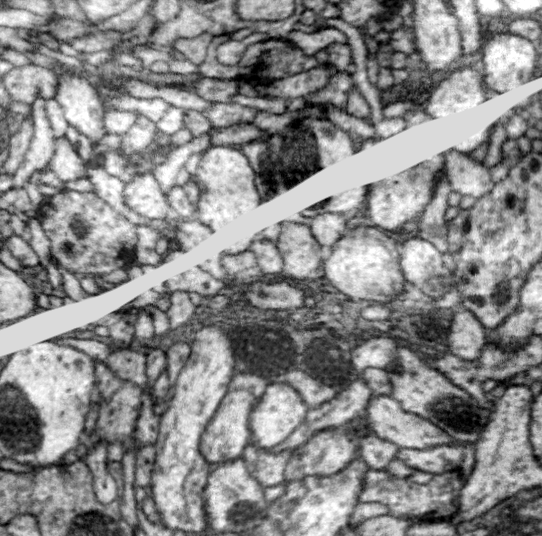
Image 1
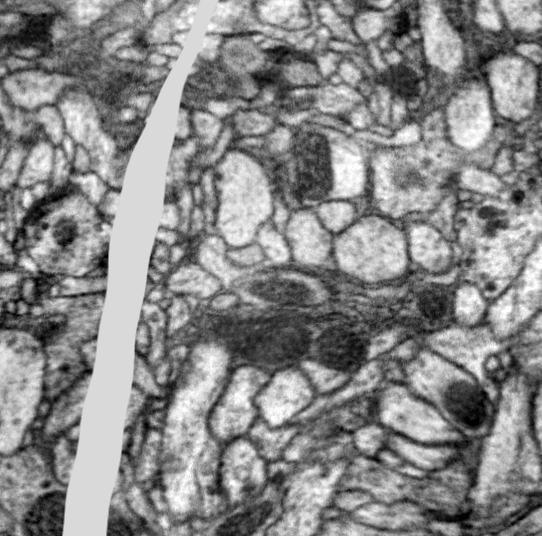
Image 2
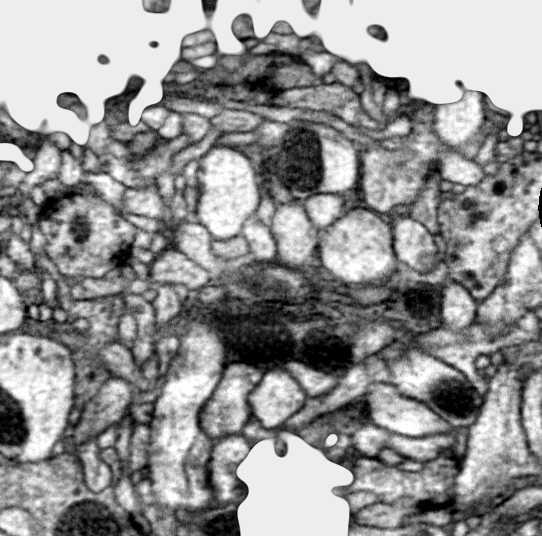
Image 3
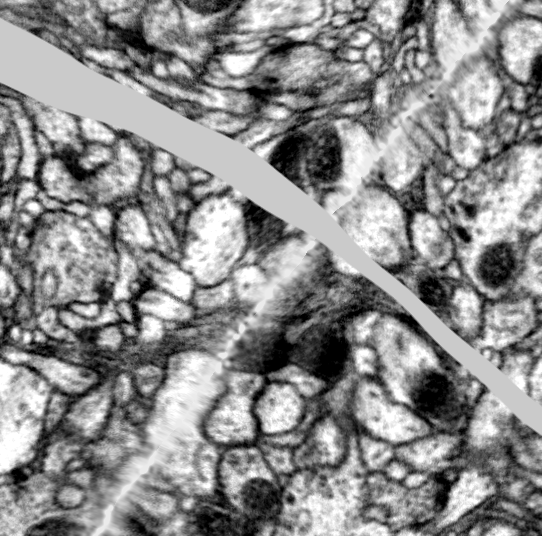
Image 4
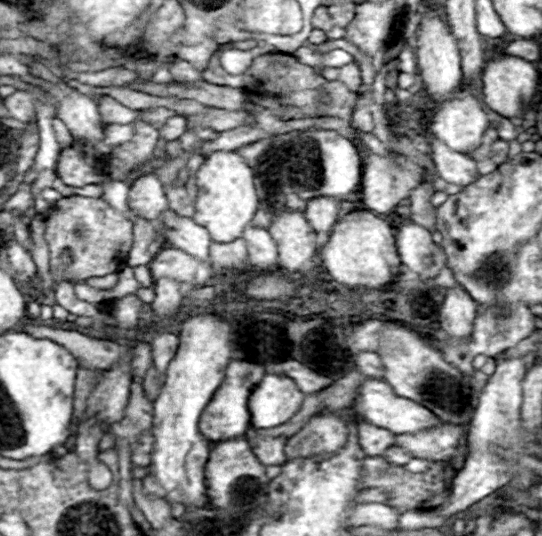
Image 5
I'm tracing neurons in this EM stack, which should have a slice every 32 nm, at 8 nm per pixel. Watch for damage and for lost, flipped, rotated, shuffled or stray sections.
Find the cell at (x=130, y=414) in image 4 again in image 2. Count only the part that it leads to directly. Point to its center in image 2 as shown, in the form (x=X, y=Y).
(x=162, y=372)

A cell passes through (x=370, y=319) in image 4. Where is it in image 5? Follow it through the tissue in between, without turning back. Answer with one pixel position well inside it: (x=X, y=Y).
(x=365, y=336)

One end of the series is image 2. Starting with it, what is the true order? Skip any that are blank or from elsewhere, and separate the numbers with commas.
2, 3, 1, 5, 4

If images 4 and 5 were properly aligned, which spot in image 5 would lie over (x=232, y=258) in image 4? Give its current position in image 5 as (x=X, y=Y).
(x=243, y=217)

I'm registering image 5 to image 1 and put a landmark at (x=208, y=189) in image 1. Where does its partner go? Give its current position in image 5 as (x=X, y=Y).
(x=207, y=190)

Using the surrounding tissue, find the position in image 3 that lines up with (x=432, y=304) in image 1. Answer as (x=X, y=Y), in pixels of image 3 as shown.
(x=424, y=282)

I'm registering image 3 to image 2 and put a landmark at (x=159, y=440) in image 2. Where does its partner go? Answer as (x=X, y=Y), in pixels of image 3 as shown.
(x=147, y=434)

